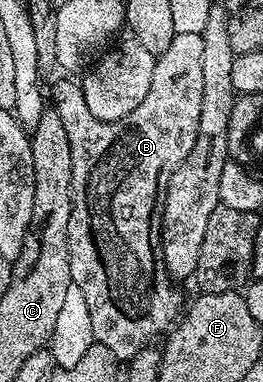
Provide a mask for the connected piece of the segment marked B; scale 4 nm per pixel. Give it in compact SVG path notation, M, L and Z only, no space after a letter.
M181 33L174 36L174 40L170 40L170 48L166 48L166 52L158 55L156 63L154 64L153 80L150 83L150 90L146 93L146 100L142 100L142 104L138 104L138 108L134 108L134 112L130 112L126 116L122 116L113 122L102 120L98 116L94 116L94 112L90 112L90 104L86 104L86 96L83 95L83 88L79 81L71 82L71 77L64 76L64 79L57 84L56 87L51 87L50 98L54 101L54 109L58 112L58 116L62 116L62 124L66 127L66 136L70 140L70 160L72 161L72 211L70 212L70 224L68 225L68 251L70 252L70 276L72 277L72 284L78 288L82 288L82 296L86 296L86 308L90 308L90 328L92 329L92 336L95 341L103 344L106 348L110 348L110 352L114 352L117 360L127 360L133 358L138 352L142 352L142 348L149 345L153 341L152 337L155 334L163 335L181 317L182 302L180 306L180 294L175 290L173 279L168 276L168 269L164 267L164 263L160 257L160 216L164 209L164 197L166 196L166 188L170 184L170 176L174 176L174 172L182 164L182 160L186 160L186 156L190 156L190 148L194 148L194 140L198 140L198 116L202 116L202 54L203 54L203 40L199 34Z

